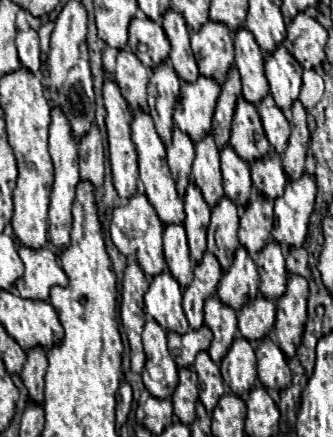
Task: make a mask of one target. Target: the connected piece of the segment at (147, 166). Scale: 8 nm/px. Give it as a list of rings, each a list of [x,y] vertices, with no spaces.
[[[135,112],[131,130],[133,130],[133,144],[135,144],[137,156],[139,156],[139,178],[141,178],[141,182],[143,182],[147,200],[151,202],[151,206],[155,208],[159,220],[161,220],[165,226],[169,226],[169,224],[183,224],[183,220],[185,220],[183,200],[177,196],[173,178],[171,178],[171,174],[169,174],[167,158],[165,158],[165,144],[161,142],[161,138],[159,138],[159,134],[157,134],[157,130],[155,130],[155,126],[153,126],[151,116],[149,116],[147,112]]]

